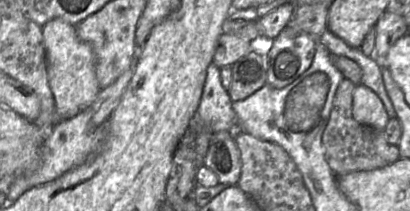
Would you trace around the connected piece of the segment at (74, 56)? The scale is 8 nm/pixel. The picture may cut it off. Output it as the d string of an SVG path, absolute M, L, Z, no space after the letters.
M57 18L48 21L42 29L56 116L60 121L66 121L90 107L101 91L95 72L94 53L91 46L78 37L74 25Z

